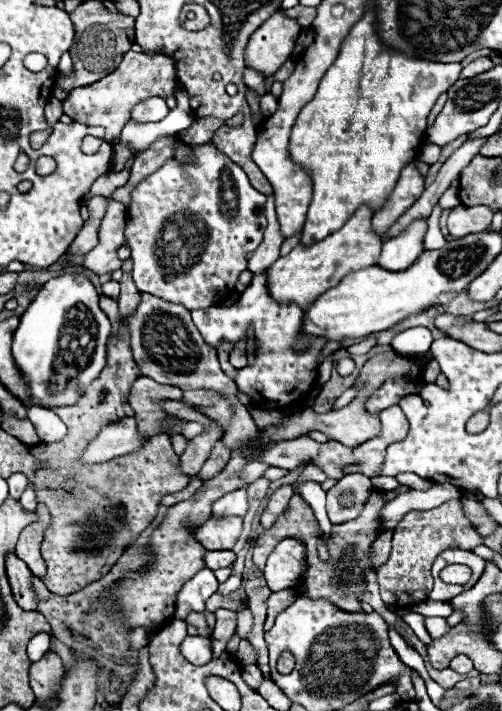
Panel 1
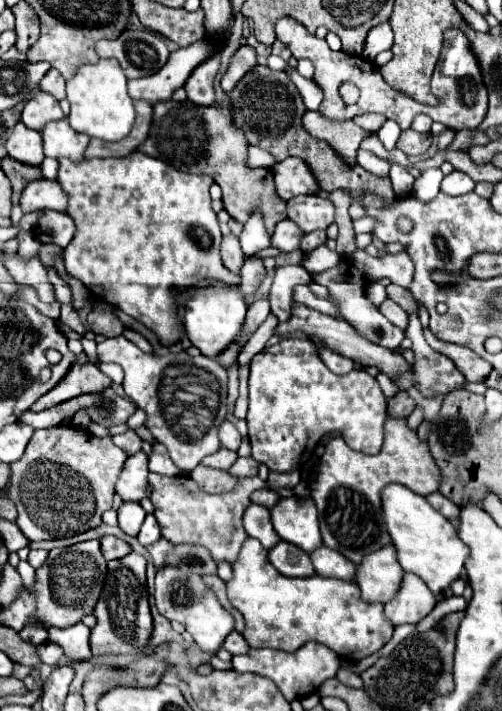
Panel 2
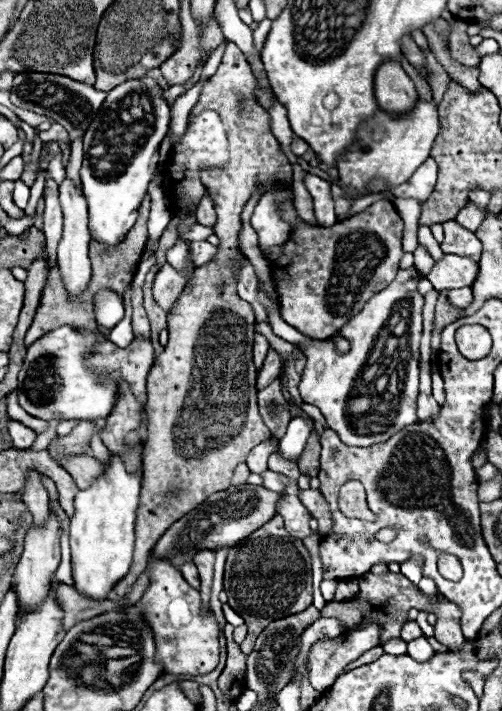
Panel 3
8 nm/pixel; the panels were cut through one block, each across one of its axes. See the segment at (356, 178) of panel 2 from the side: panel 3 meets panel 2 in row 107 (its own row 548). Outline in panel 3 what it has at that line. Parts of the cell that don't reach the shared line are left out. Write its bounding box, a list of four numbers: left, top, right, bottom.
[224,514,312,652]

